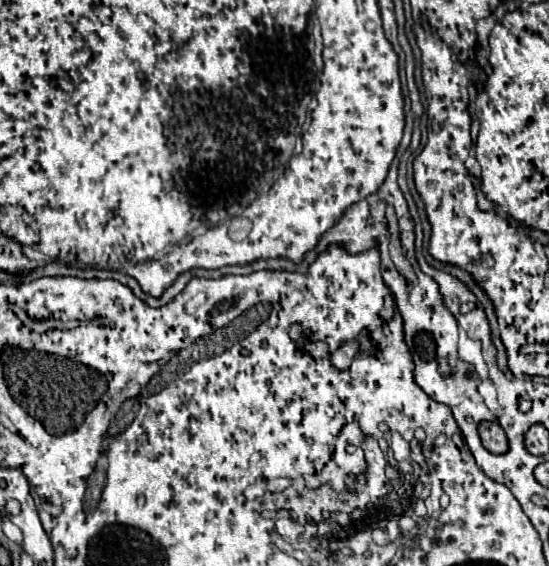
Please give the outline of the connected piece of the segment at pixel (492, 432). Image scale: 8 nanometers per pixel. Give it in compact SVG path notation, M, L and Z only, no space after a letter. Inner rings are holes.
M480 422L478 424L478 434L480 434L480 440L484 444L484 448L492 454L502 454L508 450L508 440L506 440L506 434L504 430L500 428L498 422Z

